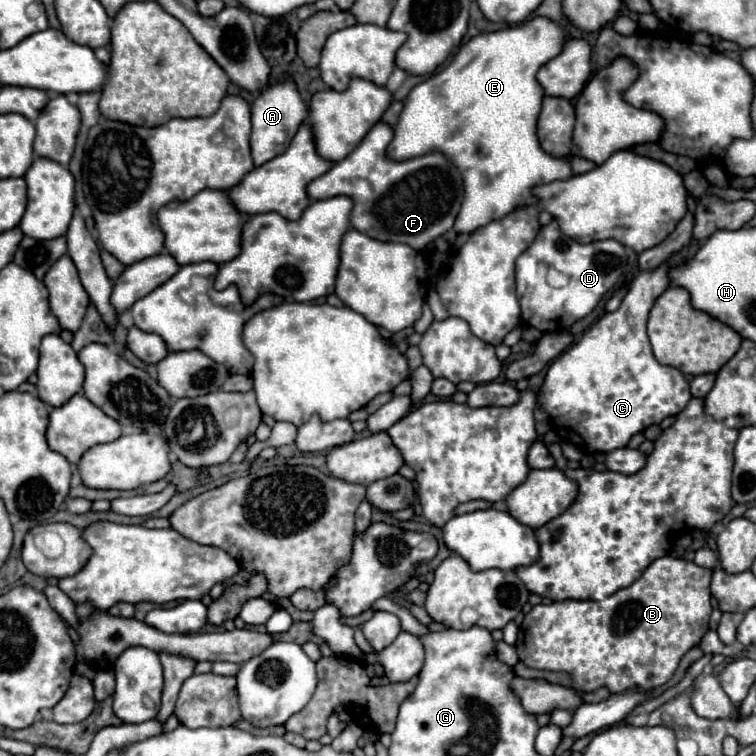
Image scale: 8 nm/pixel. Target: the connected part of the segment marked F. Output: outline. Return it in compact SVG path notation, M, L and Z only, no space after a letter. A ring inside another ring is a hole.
M378 122L362 144L342 162L336 162L326 174L312 180L308 196L324 200L332 196L352 196L352 226L370 238L382 242L408 244L424 250L430 242L452 230L464 200L464 180L460 170L438 150L410 160L388 160L386 148L394 138L394 128Z

